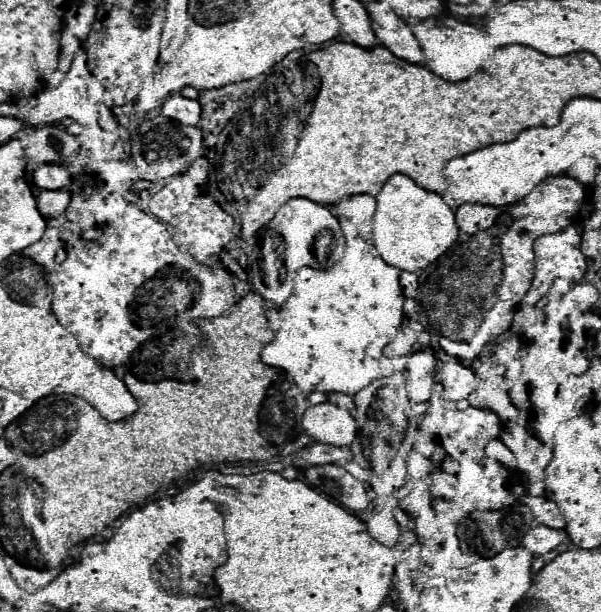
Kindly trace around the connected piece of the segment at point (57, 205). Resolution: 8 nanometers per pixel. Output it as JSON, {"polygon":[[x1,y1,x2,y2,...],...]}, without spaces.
{"polygon":[[53,190,53,192,37,192,37,208,43,218,57,218,65,212,69,204,69,192]]}

